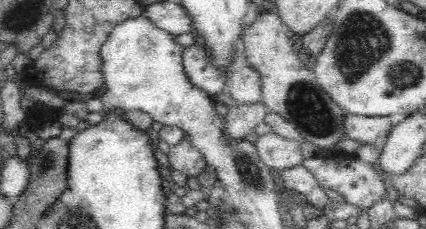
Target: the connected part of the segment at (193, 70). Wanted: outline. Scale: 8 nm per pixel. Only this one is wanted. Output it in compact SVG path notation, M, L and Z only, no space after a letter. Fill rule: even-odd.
M201 45L184 47L184 51L182 51L182 71L192 88L198 88L198 90L206 92L208 95L214 95L222 91L226 82L226 73L228 72L220 71L214 64L210 64L210 58L208 58L206 50Z

